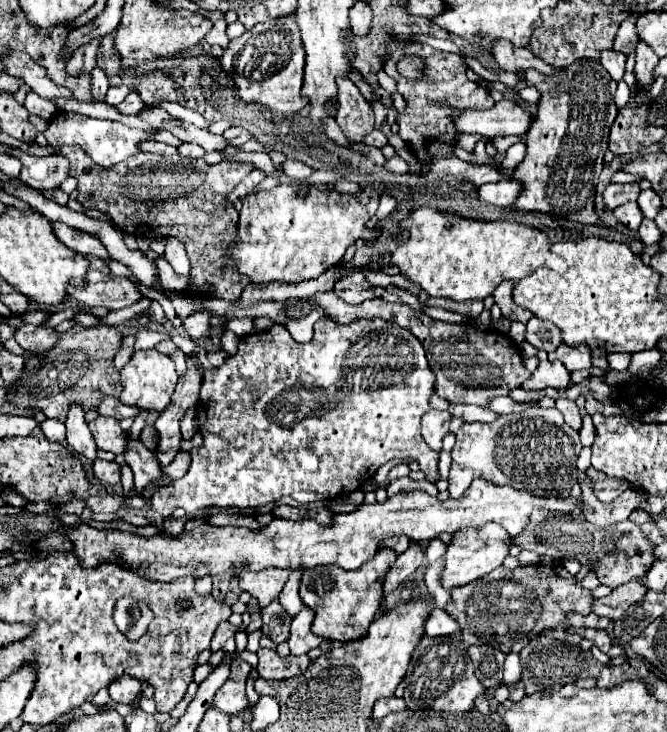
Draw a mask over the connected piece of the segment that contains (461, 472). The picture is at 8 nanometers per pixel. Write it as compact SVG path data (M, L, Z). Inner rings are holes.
M532 407L522 413L506 413L498 415L492 423L462 423L452 449L452 469L448 475L450 499L462 497L470 483L480 477L540 497L568 497L580 477L576 469L580 451L578 433L566 425L556 407Z

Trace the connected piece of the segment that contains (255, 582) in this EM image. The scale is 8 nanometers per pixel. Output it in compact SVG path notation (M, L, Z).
M262 569L262 571L242 571L238 575L240 589L248 591L254 599L258 599L260 607L266 607L272 599L276 599L288 581L288 569Z

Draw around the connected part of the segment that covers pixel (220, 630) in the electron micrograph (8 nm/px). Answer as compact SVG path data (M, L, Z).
M222 621L222 623L216 627L216 633L214 633L214 637L212 637L212 645L210 645L212 653L224 649L224 643L226 643L230 637L234 637L236 631L238 631L236 625L232 625L230 621Z

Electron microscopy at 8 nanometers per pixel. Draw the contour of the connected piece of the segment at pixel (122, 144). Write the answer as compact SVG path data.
M58 111L52 121L48 123L48 129L44 131L44 137L52 147L64 147L64 145L80 145L96 165L110 169L120 161L126 161L128 157L140 153L138 143L148 139L148 131L144 129L132 129L118 121L104 121L104 119L92 119L80 113L66 113Z

